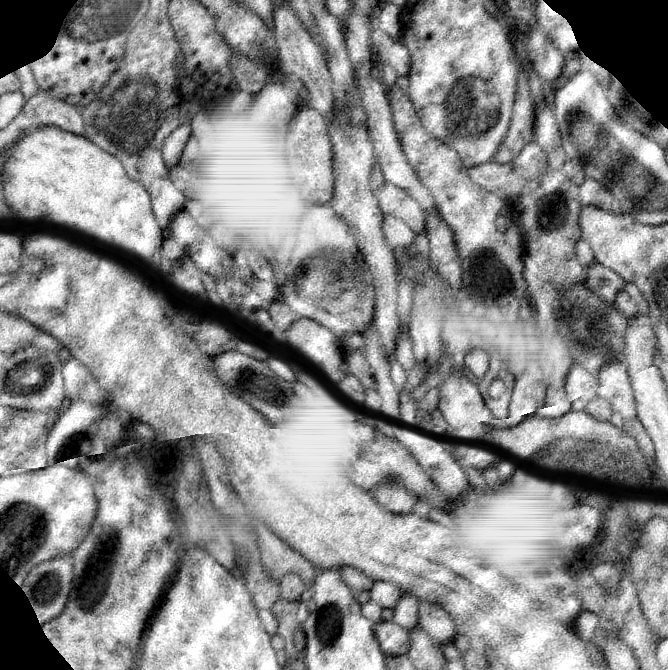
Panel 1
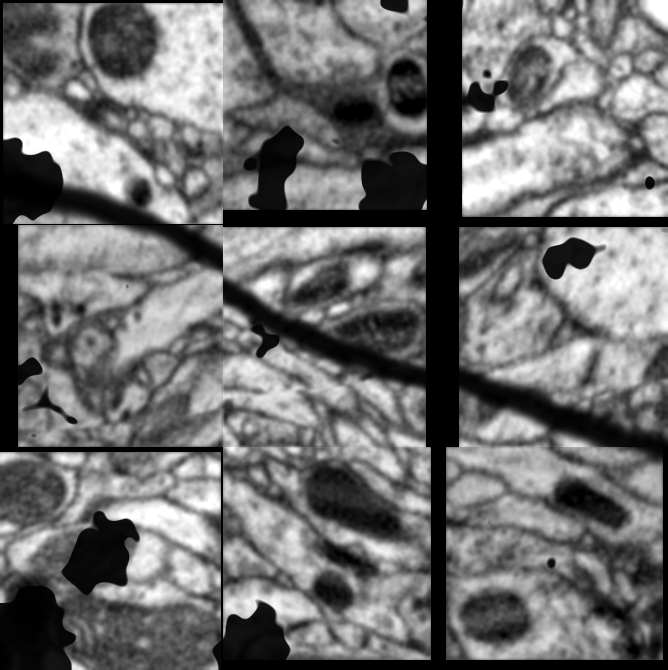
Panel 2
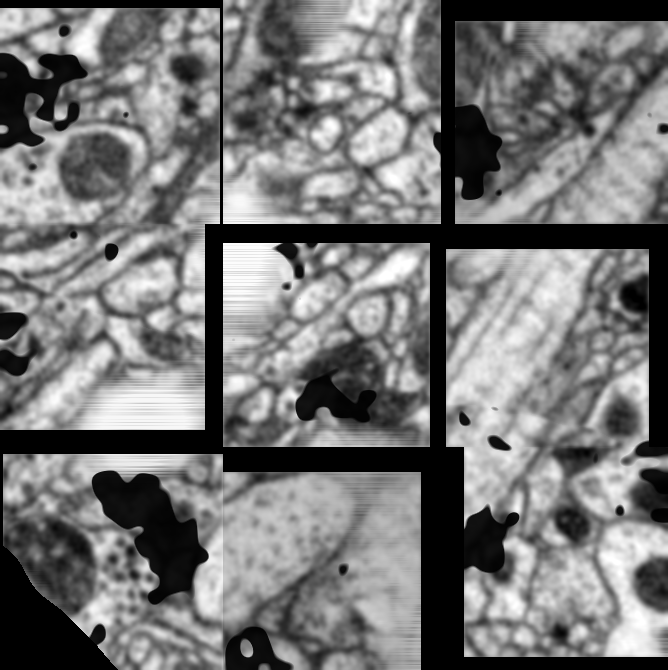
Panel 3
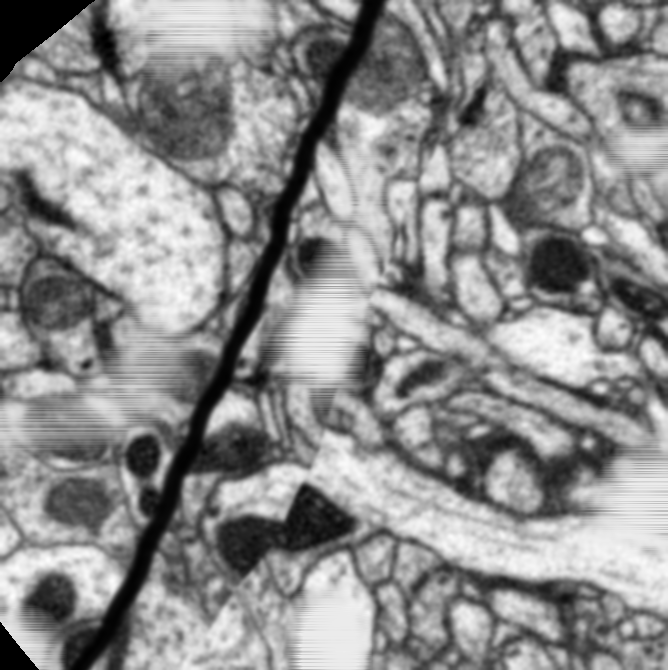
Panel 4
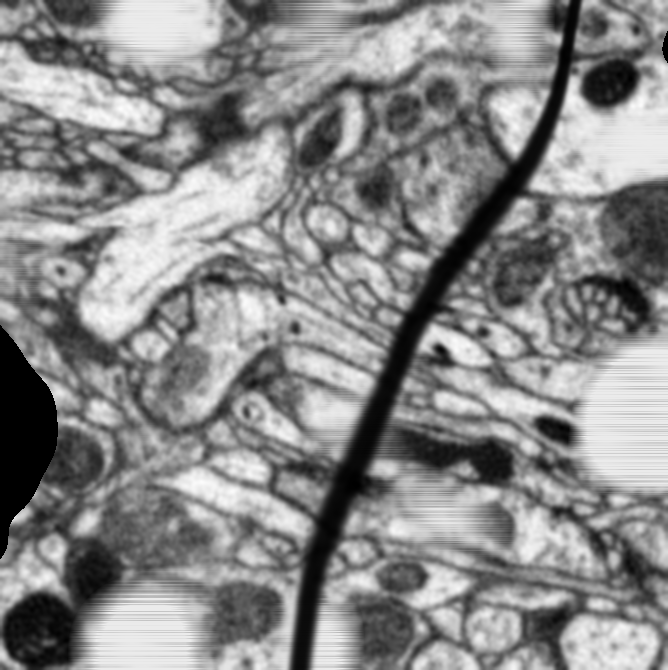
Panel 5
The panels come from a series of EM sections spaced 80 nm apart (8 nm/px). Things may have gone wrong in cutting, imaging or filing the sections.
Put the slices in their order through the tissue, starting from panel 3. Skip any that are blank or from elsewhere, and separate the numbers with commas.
3, 1, 2, 5, 4

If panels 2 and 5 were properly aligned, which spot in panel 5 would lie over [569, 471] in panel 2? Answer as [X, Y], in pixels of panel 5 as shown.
[533, 405]

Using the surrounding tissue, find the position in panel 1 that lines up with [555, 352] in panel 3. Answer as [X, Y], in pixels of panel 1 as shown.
[289, 537]

